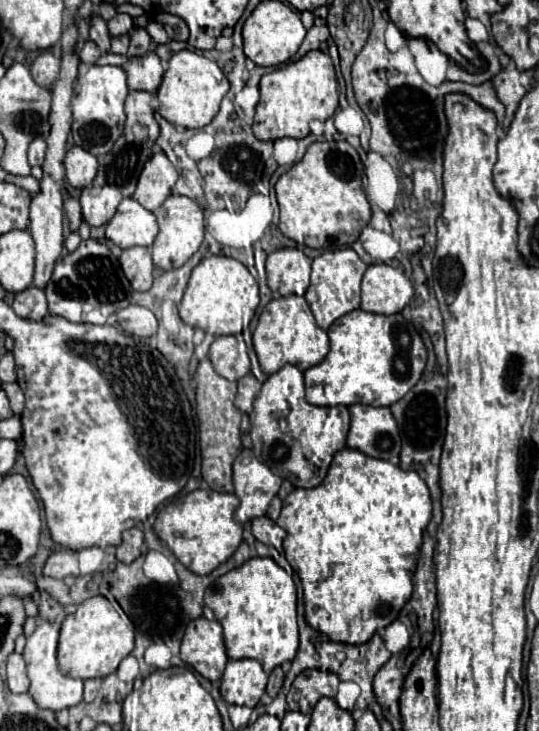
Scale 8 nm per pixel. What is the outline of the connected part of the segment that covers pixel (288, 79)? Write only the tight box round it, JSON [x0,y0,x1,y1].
[253,50,337,140]

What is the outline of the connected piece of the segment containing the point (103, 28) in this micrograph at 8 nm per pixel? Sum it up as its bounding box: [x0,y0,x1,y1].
[91,14,111,52]

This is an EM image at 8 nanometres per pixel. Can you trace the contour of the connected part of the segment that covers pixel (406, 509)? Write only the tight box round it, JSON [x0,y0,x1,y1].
[276,448,429,646]

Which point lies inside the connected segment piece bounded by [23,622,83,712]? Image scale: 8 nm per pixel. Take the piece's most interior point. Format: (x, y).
(49, 688)

